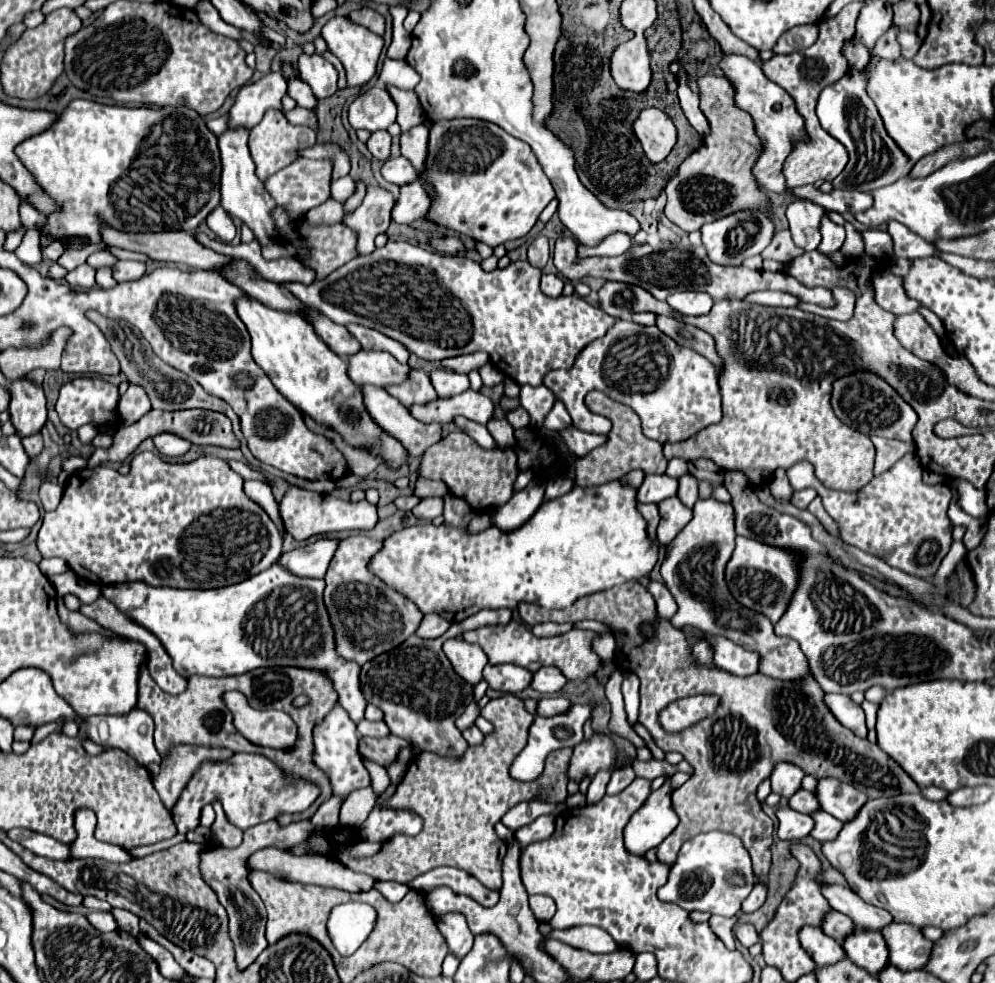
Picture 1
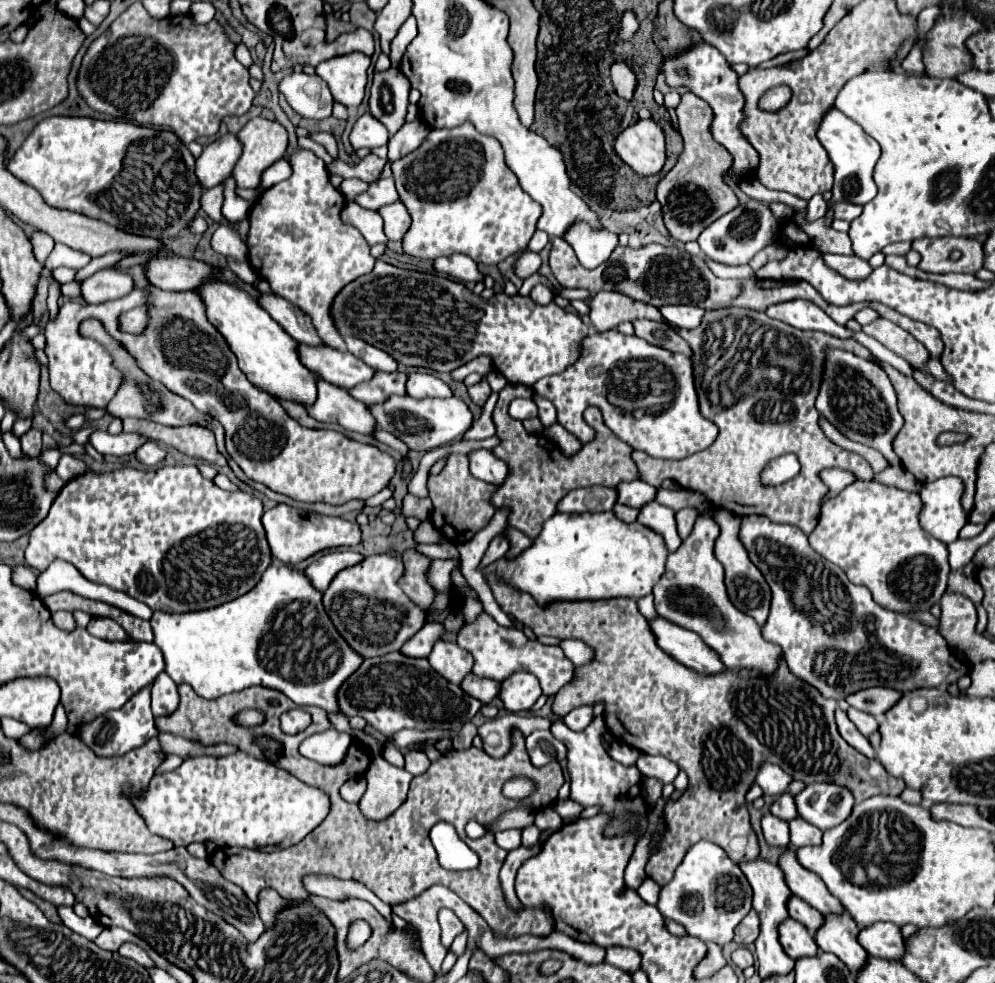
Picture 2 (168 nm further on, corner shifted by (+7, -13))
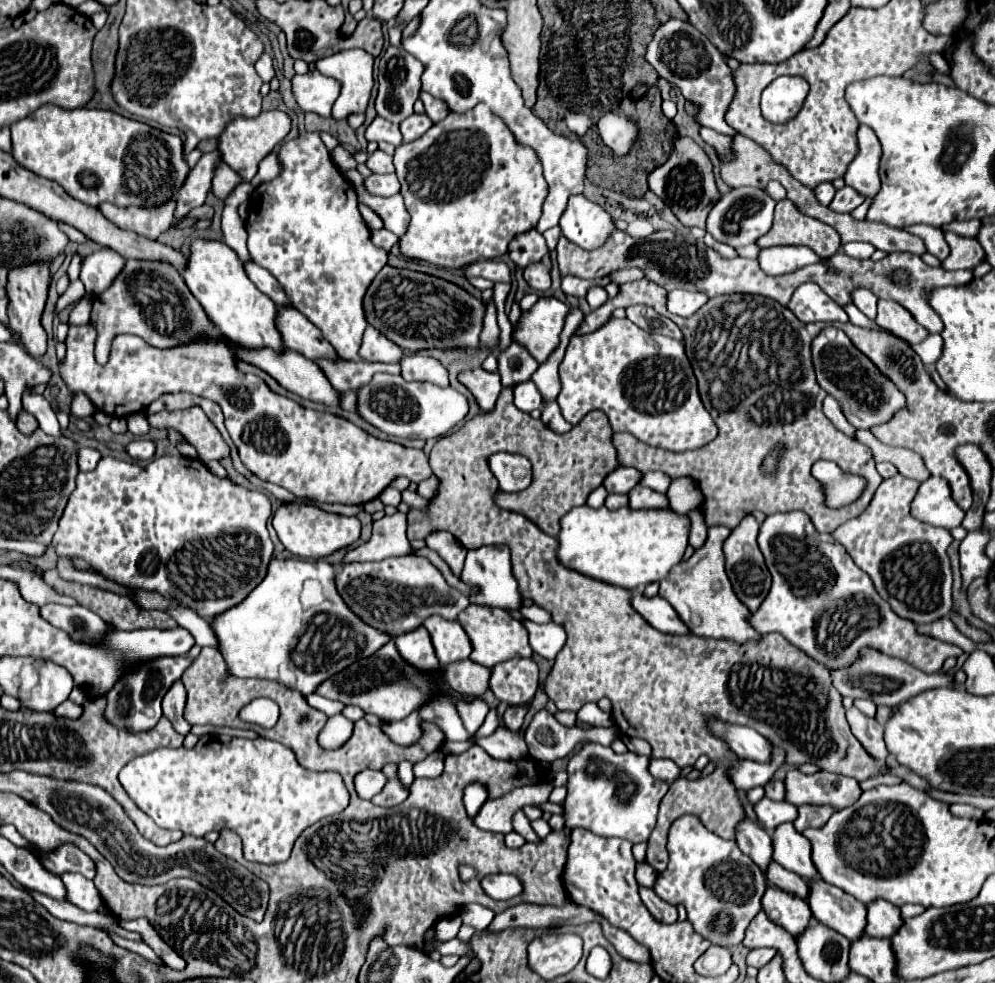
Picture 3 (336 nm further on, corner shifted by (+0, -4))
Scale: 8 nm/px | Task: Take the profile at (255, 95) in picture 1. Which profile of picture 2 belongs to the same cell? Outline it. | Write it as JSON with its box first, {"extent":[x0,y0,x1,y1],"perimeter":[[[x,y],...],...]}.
{"extent":[196,134,240,188],"perimeter":[[[226,134],[204,148],[196,160],[196,178],[212,188],[232,174],[236,158],[240,158],[240,142],[234,134]]]}

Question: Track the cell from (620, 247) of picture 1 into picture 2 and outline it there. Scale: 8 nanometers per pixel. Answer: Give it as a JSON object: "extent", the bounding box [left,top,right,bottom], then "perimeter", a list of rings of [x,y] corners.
{"extent":[562,222,618,268],"perimeter":[[[576,222],[568,232],[564,232],[562,240],[566,240],[576,252],[580,264],[584,268],[596,268],[606,262],[612,250],[618,246],[618,236],[606,228],[592,228],[584,222]]]}

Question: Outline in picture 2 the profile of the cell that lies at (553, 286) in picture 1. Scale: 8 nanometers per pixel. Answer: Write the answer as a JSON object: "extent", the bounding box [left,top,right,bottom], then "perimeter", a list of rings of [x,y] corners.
{"extent":[530,284,552,304],"perimeter":[[[538,284],[530,290],[530,298],[536,302],[536,304],[550,304],[552,302],[552,290],[544,284]]]}

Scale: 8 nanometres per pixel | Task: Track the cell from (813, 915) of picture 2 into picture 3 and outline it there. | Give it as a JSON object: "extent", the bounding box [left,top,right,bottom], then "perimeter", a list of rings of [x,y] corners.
{"extent":[767,863,809,901],"perimeter":[[[771,863],[769,871],[767,871],[767,877],[779,889],[783,889],[783,891],[787,891],[787,893],[791,893],[791,895],[795,895],[795,897],[799,897],[803,901],[807,901],[807,897],[809,897],[809,885],[799,875],[791,873],[791,871],[783,869],[783,867],[779,867],[779,863]]]}

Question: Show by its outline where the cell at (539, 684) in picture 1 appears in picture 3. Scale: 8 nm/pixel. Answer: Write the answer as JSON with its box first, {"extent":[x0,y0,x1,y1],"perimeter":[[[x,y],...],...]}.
{"extent":[489,659,539,705],"perimeter":[[[509,659],[493,667],[489,687],[507,705],[527,703],[539,689],[539,671],[533,659]]]}

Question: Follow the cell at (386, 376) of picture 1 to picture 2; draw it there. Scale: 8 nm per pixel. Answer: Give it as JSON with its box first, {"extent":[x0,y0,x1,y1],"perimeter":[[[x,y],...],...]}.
{"extent":[298,344,374,388],"perimeter":[[[298,344],[300,362],[308,366],[310,372],[318,374],[318,378],[340,386],[354,388],[360,382],[366,382],[374,376],[374,370],[366,366],[362,360],[344,350],[334,350],[328,346],[304,346]]]}

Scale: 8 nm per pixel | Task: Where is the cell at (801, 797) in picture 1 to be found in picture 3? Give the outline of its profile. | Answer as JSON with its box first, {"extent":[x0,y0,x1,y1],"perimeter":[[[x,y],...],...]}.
{"extent":[765,781,787,801],"perimeter":[[[769,781],[769,783],[765,785],[765,795],[767,795],[769,799],[773,799],[773,801],[785,801],[787,791],[785,791],[783,781]]]}

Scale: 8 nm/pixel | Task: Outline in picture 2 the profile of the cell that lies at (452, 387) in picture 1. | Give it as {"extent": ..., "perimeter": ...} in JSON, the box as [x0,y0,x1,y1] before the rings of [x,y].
{"extent":[406,372,452,398],"perimeter":[[[410,372],[406,392],[412,398],[450,398],[452,390],[436,376],[426,372]]]}

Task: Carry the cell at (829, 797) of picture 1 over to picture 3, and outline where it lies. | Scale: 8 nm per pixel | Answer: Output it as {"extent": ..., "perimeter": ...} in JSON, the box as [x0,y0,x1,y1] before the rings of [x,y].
{"extent":[785,769,861,809],"perimeter":[[[799,769],[787,773],[785,779],[787,799],[793,805],[831,805],[833,809],[845,809],[861,797],[859,781],[847,775],[817,771],[803,775]]]}

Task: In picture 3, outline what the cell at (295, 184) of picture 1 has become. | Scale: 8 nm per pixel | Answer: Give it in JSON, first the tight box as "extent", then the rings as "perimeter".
{"extent":[365,149,393,173],"perimeter":[[[377,149],[375,153],[371,153],[365,165],[367,165],[373,173],[393,173],[393,159],[391,159],[391,155],[383,153],[381,149]]]}

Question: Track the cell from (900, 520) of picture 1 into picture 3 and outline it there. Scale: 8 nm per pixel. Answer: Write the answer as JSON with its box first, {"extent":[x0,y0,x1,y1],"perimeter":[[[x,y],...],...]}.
{"extent":[831,475,953,625],"perimeter":[[[903,475],[885,479],[877,487],[867,509],[859,517],[839,525],[831,535],[847,549],[857,567],[873,579],[877,593],[895,609],[895,613],[923,625],[947,617],[953,605],[953,577],[947,555],[953,537],[947,529],[927,525],[911,515],[911,501],[917,491],[919,481],[915,479]]]}

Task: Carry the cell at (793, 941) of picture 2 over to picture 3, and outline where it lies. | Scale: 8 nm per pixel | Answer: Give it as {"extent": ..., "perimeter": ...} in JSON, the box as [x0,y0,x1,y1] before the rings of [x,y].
{"extent":[763,887,813,937],"perimeter":[[[767,887],[763,895],[763,911],[773,923],[787,929],[793,937],[799,937],[813,919],[807,901],[795,899],[793,895],[787,895],[775,887]]]}

